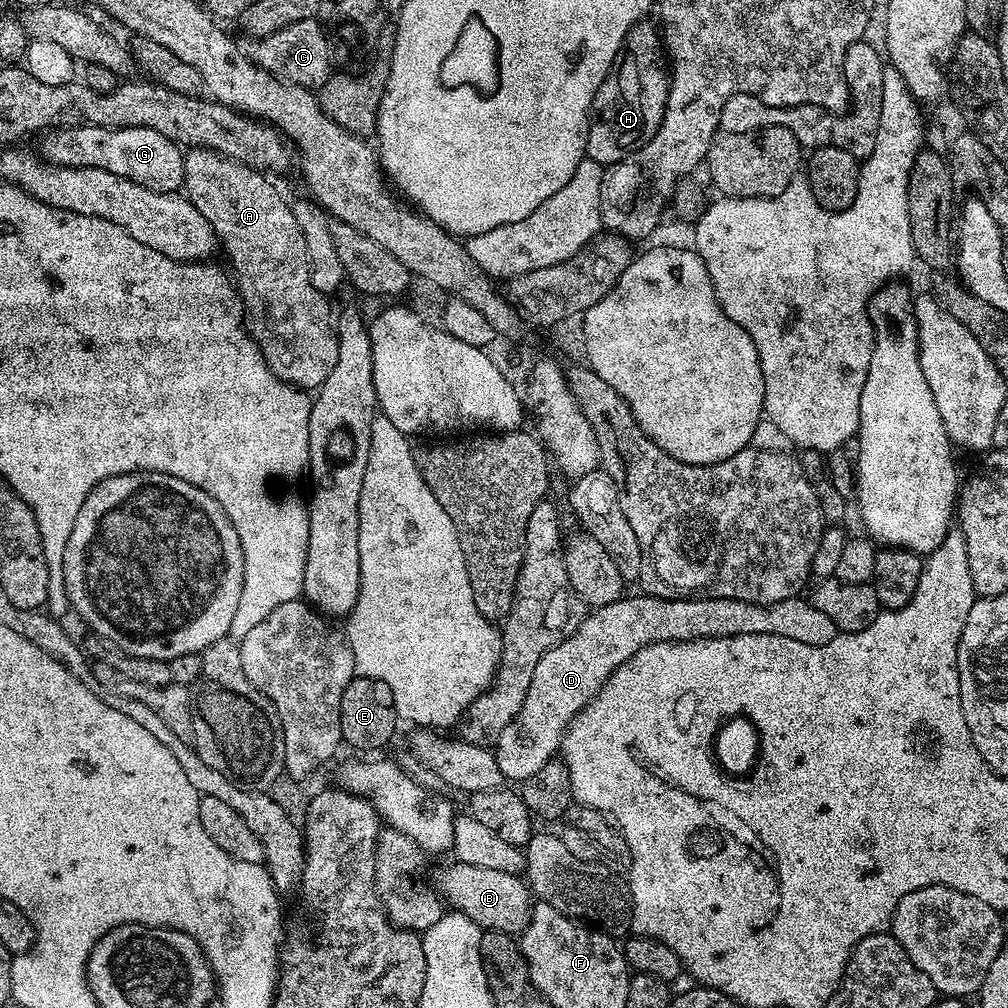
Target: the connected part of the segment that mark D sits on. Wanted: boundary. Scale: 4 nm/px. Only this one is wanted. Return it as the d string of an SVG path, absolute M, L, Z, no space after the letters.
M625 594L610 602L610 606L591 609L578 630L570 634L570 638L558 642L554 650L546 650L546 654L538 658L538 666L534 666L534 678L530 678L530 690L526 690L526 702L522 702L522 710L518 710L510 726L506 726L506 730L502 730L494 742L498 770L502 770L505 781L523 782L540 767L546 766L546 762L561 751L564 731L575 716L598 695L610 674L614 674L622 662L634 658L634 654L638 654L638 650L647 644L657 644L663 640L705 640L738 634L778 634L782 638L794 638L794 642L806 642L806 646L826 646L826 642L838 634L834 622L830 622L828 615L822 614L822 610L818 610L818 606L814 606L808 598L783 600L777 604L751 604L730 598L667 600L661 596L639 595Z

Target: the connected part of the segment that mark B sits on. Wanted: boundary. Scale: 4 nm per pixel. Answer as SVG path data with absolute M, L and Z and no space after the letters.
M452 862L440 876L438 891L449 909L469 916L482 930L519 934L532 917L534 897L527 883L510 872Z

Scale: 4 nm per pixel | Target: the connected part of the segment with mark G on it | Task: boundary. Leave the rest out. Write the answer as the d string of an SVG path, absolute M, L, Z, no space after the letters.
M82 126L81 128L57 128L43 133L38 149L39 155L49 164L57 168L101 168L110 170L110 174L118 174L122 180L138 182L146 186L146 190L155 192L179 193L184 187L184 152L177 145L158 134L158 130L149 128L99 128L98 126Z

